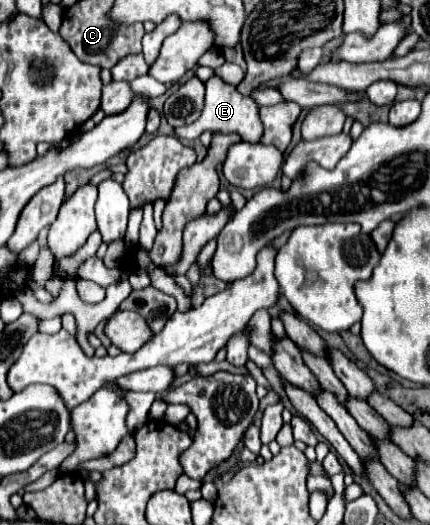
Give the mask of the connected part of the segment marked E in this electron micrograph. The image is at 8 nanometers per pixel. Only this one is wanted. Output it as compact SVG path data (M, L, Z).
M212 76L206 82L206 100L202 116L194 124L178 127L174 132L178 138L186 140L198 140L204 132L210 132L210 134L238 134L244 142L260 142L262 122L258 116L258 104L254 104L248 96L238 94L232 84L226 84L222 78Z

